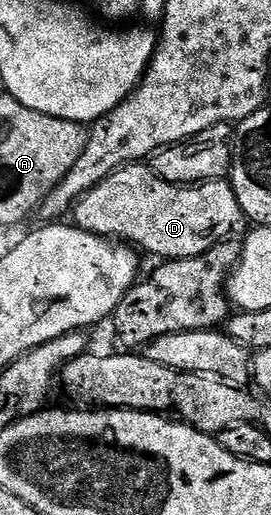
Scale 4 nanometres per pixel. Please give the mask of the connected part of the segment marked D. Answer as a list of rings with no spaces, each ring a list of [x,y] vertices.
[[[146,164],[121,166],[112,172],[96,188],[74,203],[72,211],[73,225],[81,230],[98,234],[101,238],[121,240],[139,251],[147,250],[155,254],[158,260],[191,258],[208,252],[218,242],[227,241],[242,225],[247,225],[246,213],[240,208],[240,200],[236,200],[236,192],[230,187],[229,181],[199,182],[197,184],[179,184],[169,182],[154,173]]]

